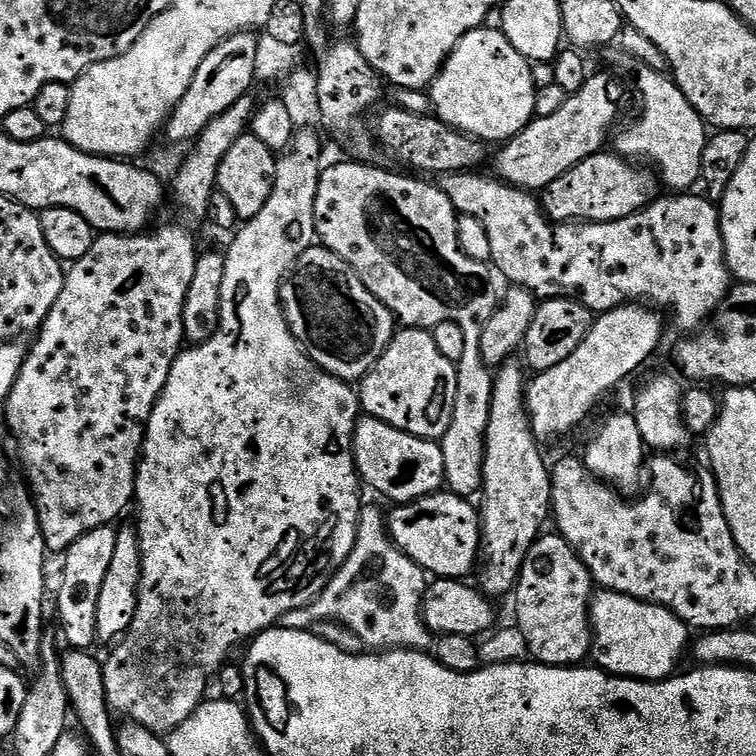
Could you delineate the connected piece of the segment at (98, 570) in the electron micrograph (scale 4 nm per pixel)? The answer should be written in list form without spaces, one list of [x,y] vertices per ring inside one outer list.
[[[109,526],[90,530],[74,546],[63,553],[64,581],[60,584],[60,618],[64,622],[64,636],[68,639],[67,647],[72,650],[88,650],[97,643],[99,595],[106,582],[107,571],[114,562],[116,546],[115,527]]]

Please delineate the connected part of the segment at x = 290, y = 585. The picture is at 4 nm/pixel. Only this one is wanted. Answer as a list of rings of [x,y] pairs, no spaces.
[[[312,128],[297,131],[291,148],[276,161],[276,177],[272,183],[270,198],[266,206],[258,210],[254,218],[243,221],[231,237],[232,245],[226,248],[226,278],[222,278],[222,306],[220,307],[220,329],[204,344],[188,346],[181,351],[170,370],[170,378],[164,393],[158,398],[148,423],[148,434],[144,437],[144,451],[140,466],[136,469],[135,507],[140,507],[140,554],[144,557],[144,569],[140,575],[140,601],[136,617],[126,635],[111,649],[112,657],[104,664],[104,681],[108,706],[117,717],[127,718],[133,724],[140,724],[157,734],[167,734],[180,728],[184,722],[204,703],[208,683],[229,663],[228,655],[236,647],[279,625],[281,618],[294,610],[315,602],[326,590],[334,574],[350,558],[358,534],[358,518],[362,507],[360,488],[362,481],[356,470],[356,459],[352,443],[356,437],[356,421],[361,419],[362,409],[357,389],[351,383],[331,376],[325,368],[318,367],[311,356],[304,351],[290,330],[284,317],[284,306],[280,303],[280,289],[296,267],[300,256],[317,243],[314,198],[318,194],[318,182],[322,171],[320,164],[320,140]]]

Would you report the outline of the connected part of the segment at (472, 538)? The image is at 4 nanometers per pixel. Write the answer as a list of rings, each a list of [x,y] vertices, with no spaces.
[[[441,490],[435,492],[434,494],[430,494],[429,496],[423,496],[422,498],[418,498],[417,500],[412,500],[408,504],[401,504],[399,506],[393,507],[393,512],[391,516],[387,517],[388,521],[388,534],[392,537],[392,540],[395,544],[405,552],[406,555],[411,558],[414,563],[416,563],[420,568],[424,569],[425,573],[431,574],[436,578],[443,578],[446,580],[464,580],[468,578],[468,575],[472,572],[472,563],[477,563],[478,557],[482,552],[482,533],[480,531],[480,513],[478,511],[477,505],[473,503],[471,499],[465,498],[463,496],[455,496],[453,492],[449,492],[447,490]]]

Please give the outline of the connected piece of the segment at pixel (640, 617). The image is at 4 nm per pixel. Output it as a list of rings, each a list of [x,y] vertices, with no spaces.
[[[600,590],[593,595],[590,609],[592,618],[592,651],[594,664],[603,668],[611,676],[626,676],[629,680],[666,680],[677,671],[684,651],[689,651],[688,635],[690,629],[678,619],[669,608],[651,604],[638,598],[630,598],[621,592]]]

